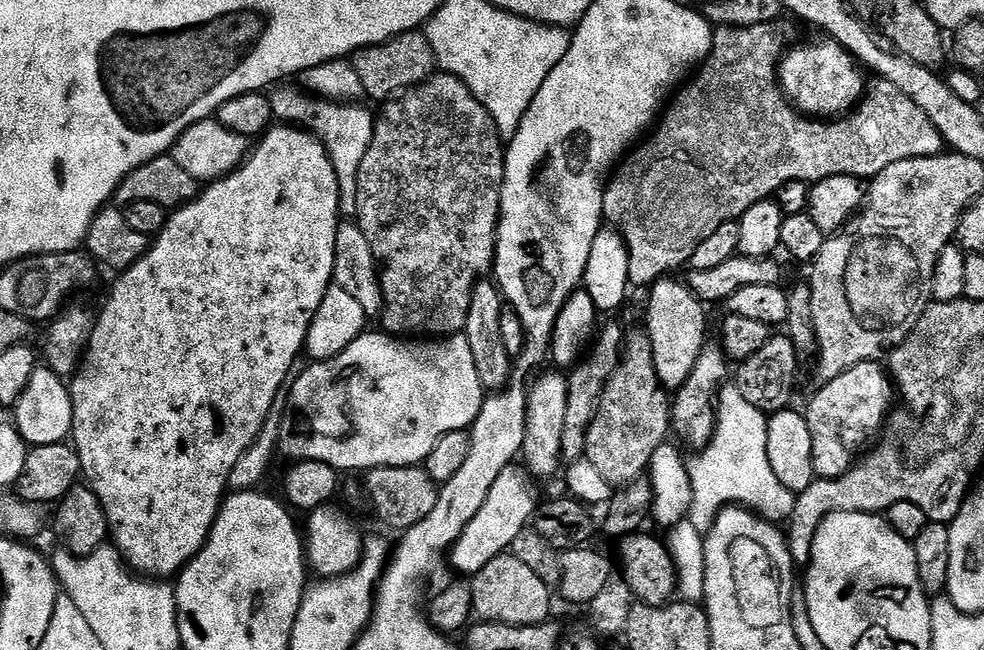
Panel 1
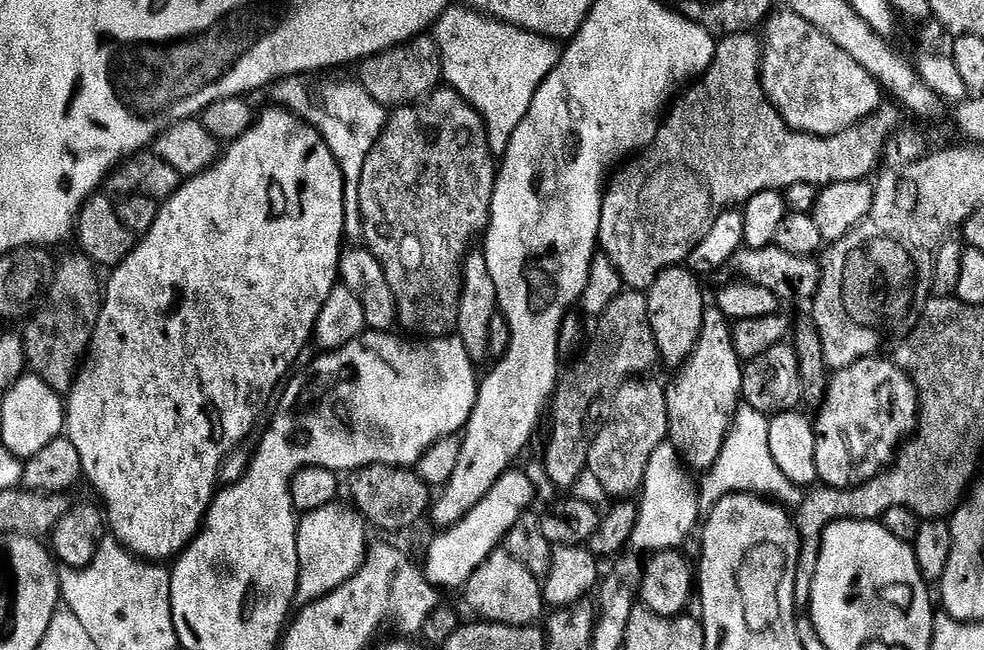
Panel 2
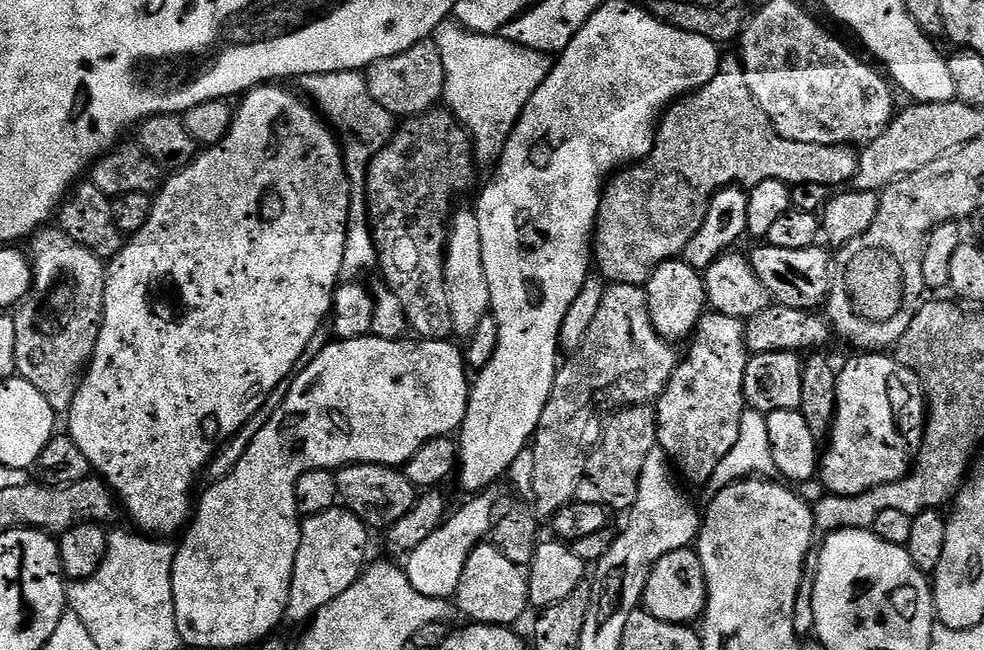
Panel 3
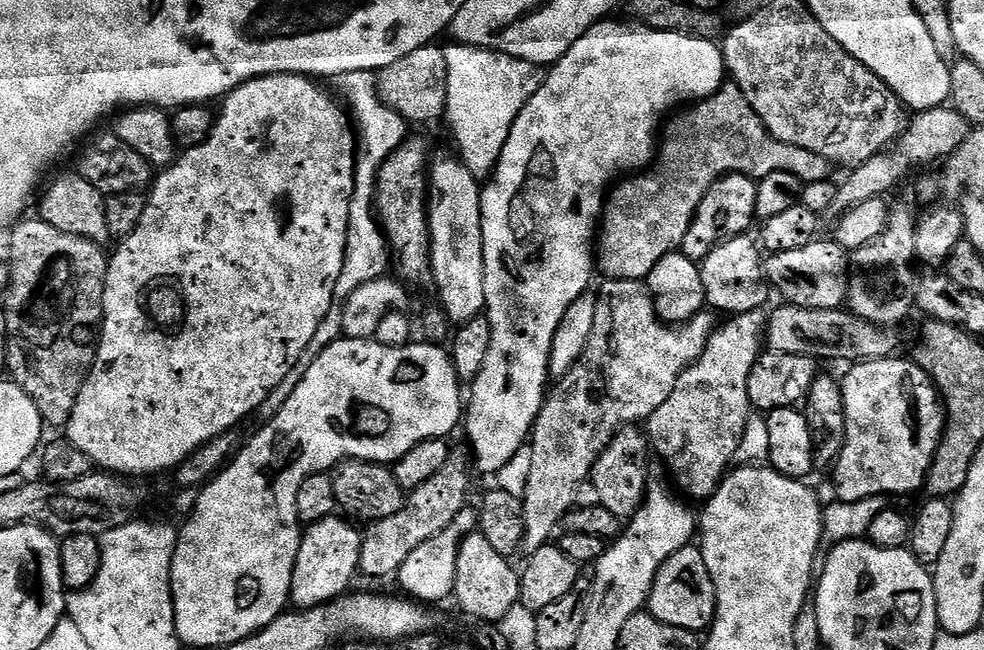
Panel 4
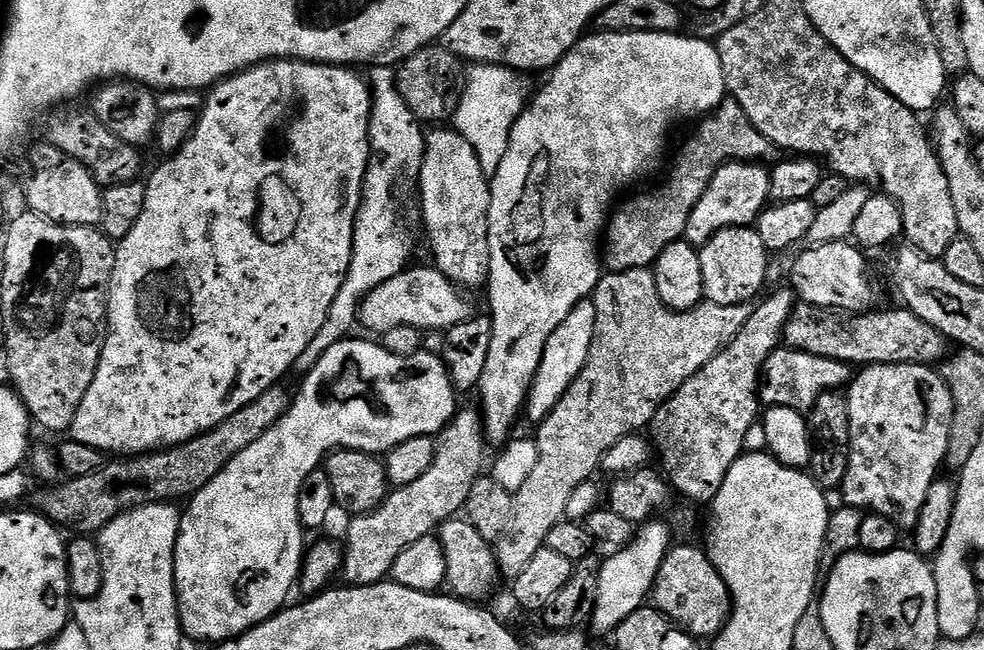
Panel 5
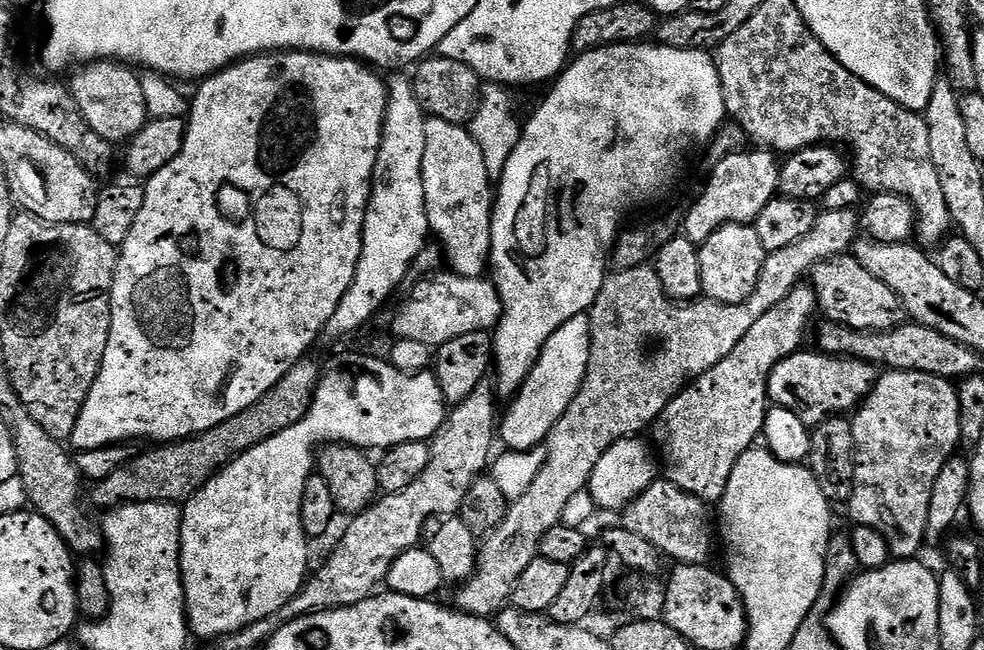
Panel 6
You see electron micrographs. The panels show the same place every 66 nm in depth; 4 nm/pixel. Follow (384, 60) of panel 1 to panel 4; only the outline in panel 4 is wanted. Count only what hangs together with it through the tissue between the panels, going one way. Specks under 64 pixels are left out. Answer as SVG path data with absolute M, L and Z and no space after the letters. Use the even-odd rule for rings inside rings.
M435 43L422 46L406 54L406 58L398 58L398 62L390 62L390 66L381 68L380 100L389 113L399 119L407 120L409 125L432 124L444 116L448 105L448 67L444 57L444 48Z

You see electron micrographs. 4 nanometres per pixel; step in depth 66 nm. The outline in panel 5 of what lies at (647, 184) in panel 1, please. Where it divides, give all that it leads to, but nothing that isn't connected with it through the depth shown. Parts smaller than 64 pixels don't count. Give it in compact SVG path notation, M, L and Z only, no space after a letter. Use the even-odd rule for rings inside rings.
M731 98L724 99L714 111L703 117L695 125L695 128L696 136L690 137L681 146L680 153L677 154L676 161L672 164L672 177L669 178L668 184L660 184L657 188L642 193L637 200L626 201L621 208L619 205L611 213L602 237L602 264L608 272L652 268L656 259L662 254L662 250L666 250L666 246L670 246L675 240L683 237L686 222L690 222L690 210L694 210L694 206L698 206L698 198L702 198L702 194L706 194L706 186L710 186L710 182L721 164L768 162L764 160L773 159L772 161L775 161L777 159L778 149L776 145L769 142L762 134L758 134L758 130L754 130L750 118L746 118L742 106L738 106L738 102Z

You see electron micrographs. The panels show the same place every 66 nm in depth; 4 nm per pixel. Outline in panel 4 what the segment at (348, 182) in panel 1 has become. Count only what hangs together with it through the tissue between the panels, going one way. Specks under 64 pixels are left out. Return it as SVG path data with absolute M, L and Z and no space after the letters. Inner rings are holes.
M347 72L335 77L334 80L334 84L340 87L339 95L341 97L348 96L346 104L350 109L355 131L358 133L354 198L350 202L346 258L342 266L342 274L338 274L338 282L334 290L334 301L336 302L348 300L350 294L354 294L354 290L358 290L358 286L366 286L366 282L374 282L389 275L390 249L388 237L384 235L384 230L381 228L376 214L376 181L380 177L384 163L410 136L410 125L407 120L393 118L388 114L368 116L368 80L370 80L370 76L367 72Z

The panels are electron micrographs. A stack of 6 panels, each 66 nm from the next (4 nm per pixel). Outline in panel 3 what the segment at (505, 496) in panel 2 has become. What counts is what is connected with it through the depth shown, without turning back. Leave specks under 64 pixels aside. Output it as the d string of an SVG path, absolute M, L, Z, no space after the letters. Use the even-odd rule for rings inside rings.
M476 494L469 504L464 504L456 513L449 515L440 527L422 542L413 552L407 553L406 571L410 578L410 586L418 594L426 594L426 598L446 600L455 597L458 590L458 578L462 578L462 570L466 566L466 558L491 533L494 523L492 516L492 500L488 494Z

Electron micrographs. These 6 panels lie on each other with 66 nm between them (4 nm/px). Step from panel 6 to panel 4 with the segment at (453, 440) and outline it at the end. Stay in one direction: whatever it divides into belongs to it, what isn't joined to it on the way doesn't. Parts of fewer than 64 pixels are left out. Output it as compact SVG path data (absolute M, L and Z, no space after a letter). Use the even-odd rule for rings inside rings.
M456 450L449 451L446 466L430 478L430 482L422 482L422 486L411 489L404 501L404 508L398 510L390 518L369 523L363 533L361 542L361 560L359 571L368 576L392 576L399 573L402 562L422 546L430 538L434 538L442 530L446 530L458 518L458 514L469 503L468 487L472 480L468 477L470 460L467 455Z

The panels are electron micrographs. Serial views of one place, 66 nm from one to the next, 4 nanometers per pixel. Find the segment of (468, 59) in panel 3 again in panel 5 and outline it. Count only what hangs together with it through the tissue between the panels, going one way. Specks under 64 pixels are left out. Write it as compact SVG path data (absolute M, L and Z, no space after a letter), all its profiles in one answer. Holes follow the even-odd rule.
M472 64L469 69L454 109L454 128L466 142L470 142L485 176L491 178L498 174L498 166L502 166L502 158L506 158L510 134L530 103L530 91L524 81L527 79L516 69L506 68L503 64Z

